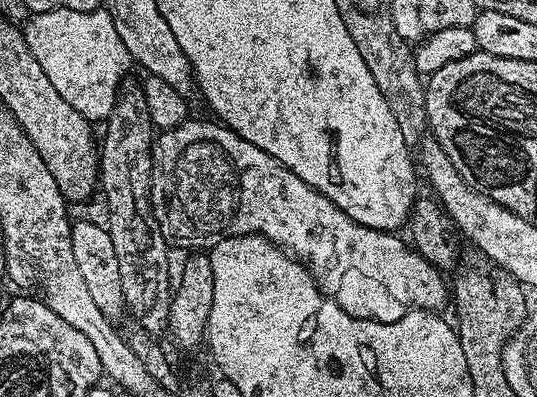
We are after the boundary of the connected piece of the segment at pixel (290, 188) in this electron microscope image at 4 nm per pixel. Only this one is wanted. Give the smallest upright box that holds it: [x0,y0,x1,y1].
[151,117,451,313]

